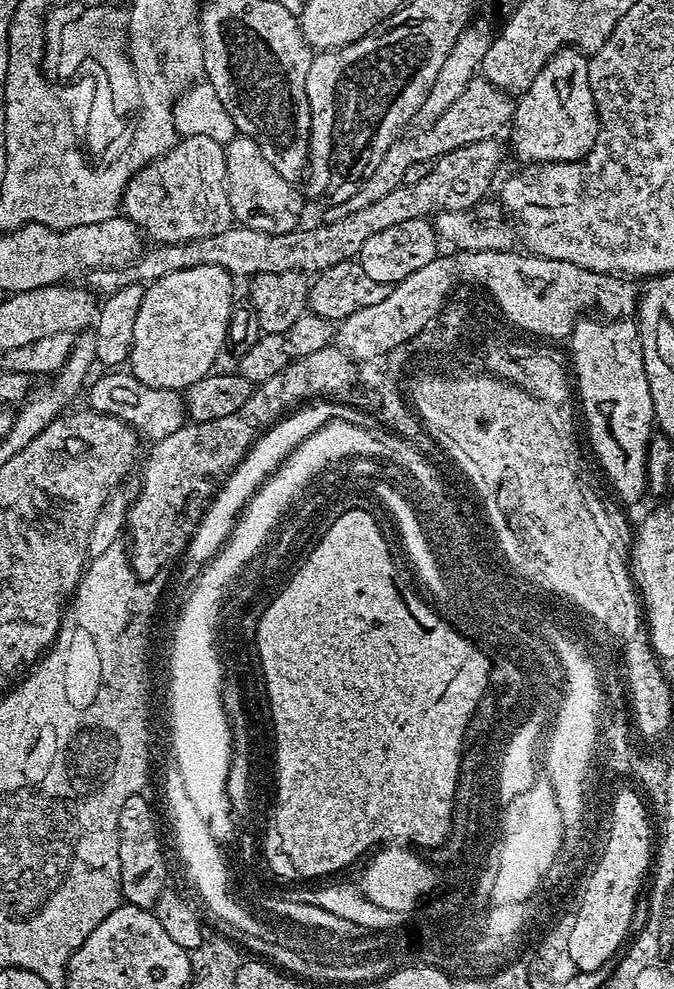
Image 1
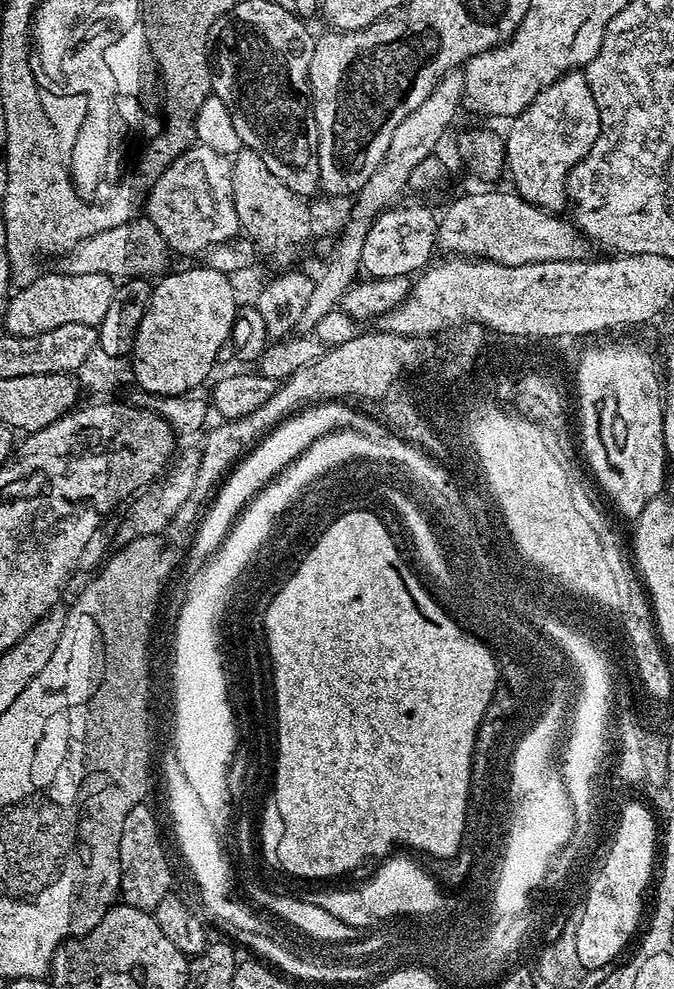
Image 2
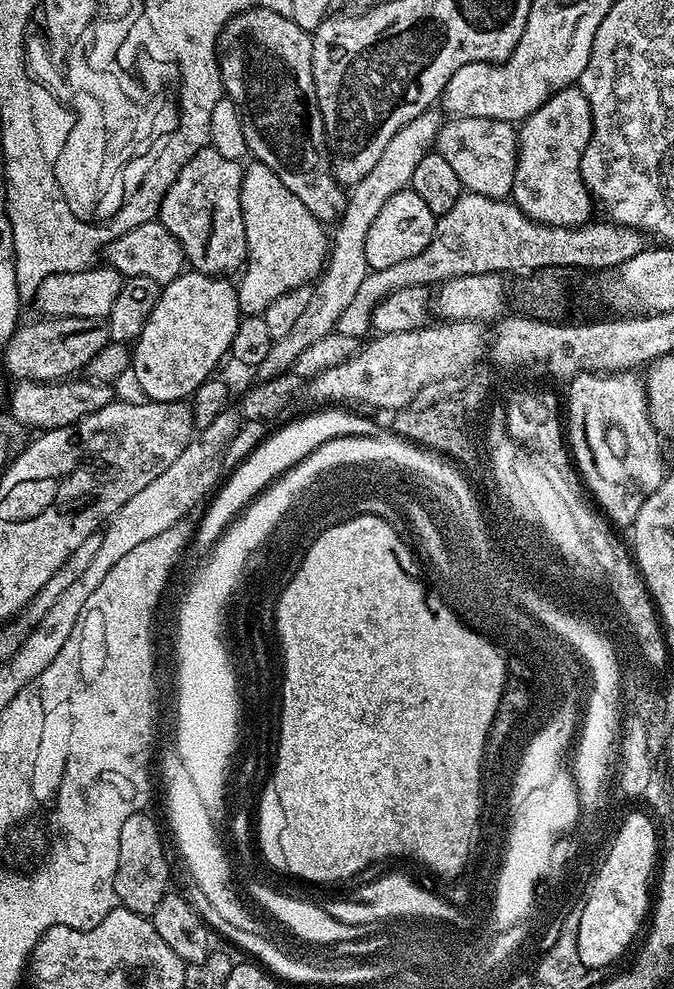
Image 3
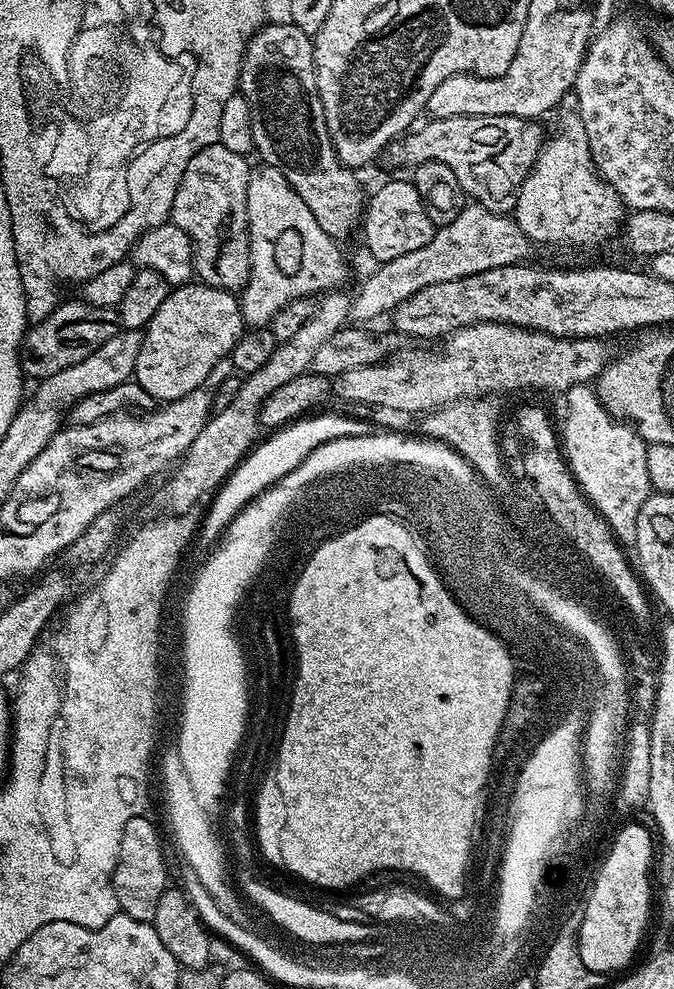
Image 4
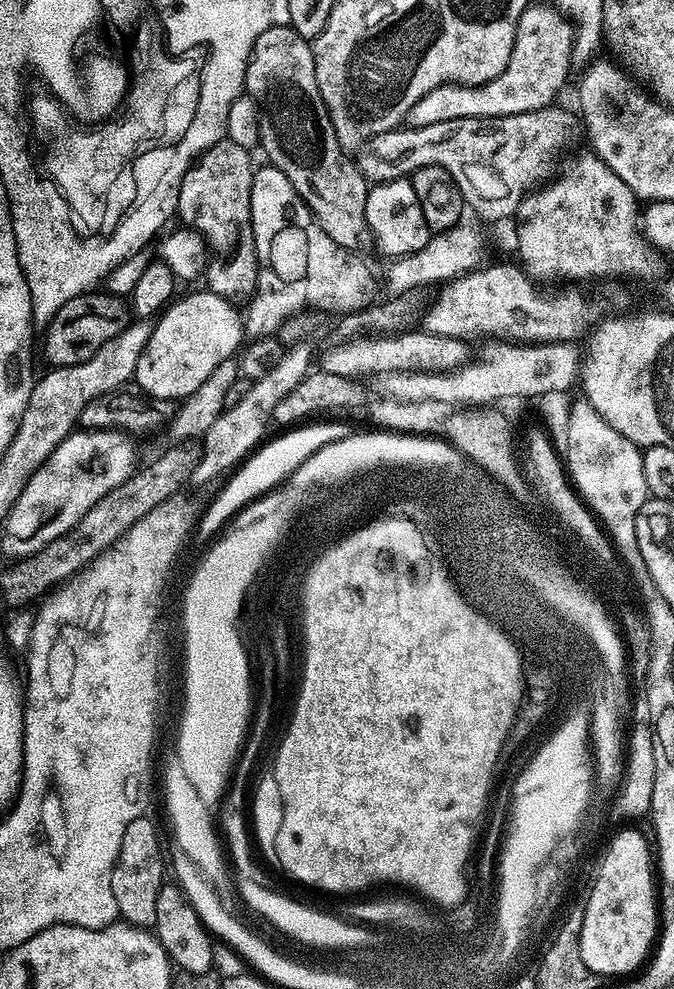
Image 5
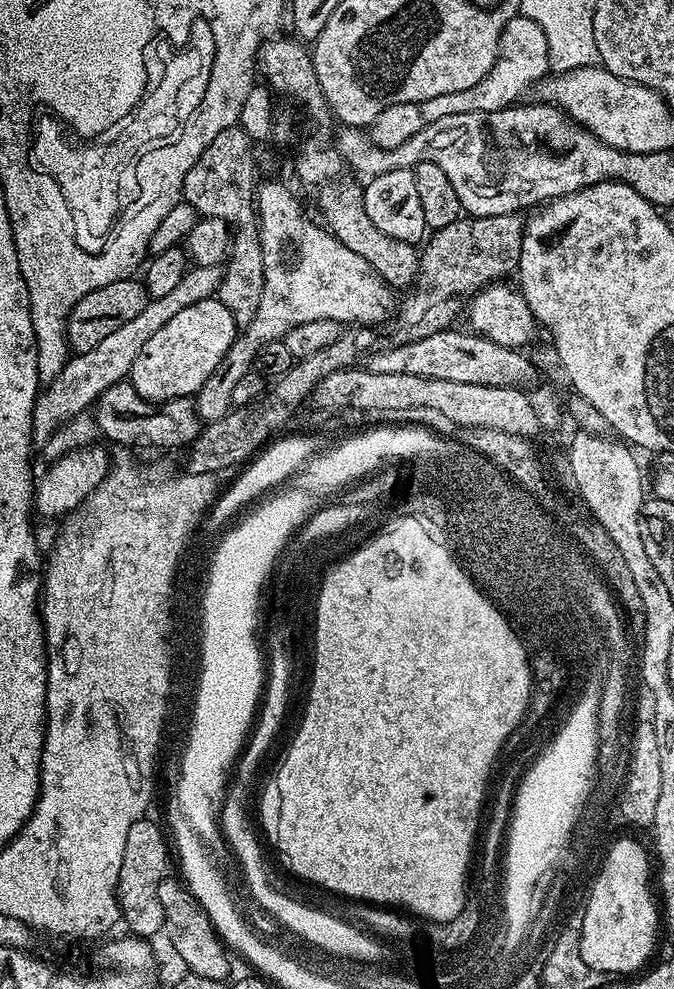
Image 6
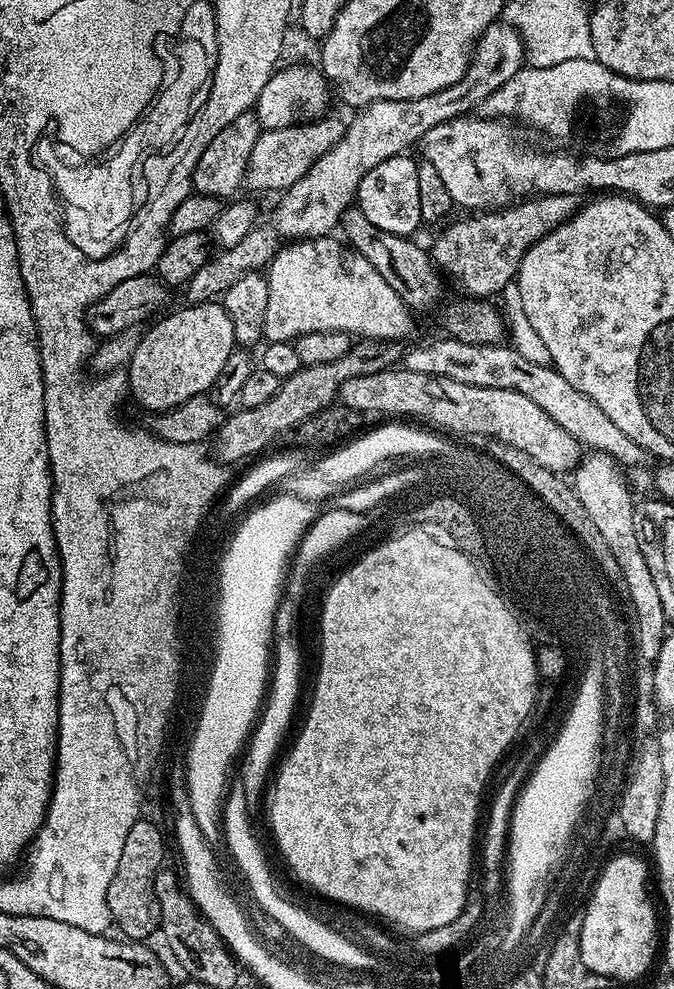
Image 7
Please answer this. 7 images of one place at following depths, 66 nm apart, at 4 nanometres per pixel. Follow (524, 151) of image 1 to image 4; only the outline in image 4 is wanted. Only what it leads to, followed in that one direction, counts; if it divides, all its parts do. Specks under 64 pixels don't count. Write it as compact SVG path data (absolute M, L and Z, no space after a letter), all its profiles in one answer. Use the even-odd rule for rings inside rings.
M569 110L557 122L556 133L545 139L535 166L520 187L514 219L533 245L584 248L587 244L604 244L615 232L617 235L621 231L626 220L626 205L597 172L579 112Z

